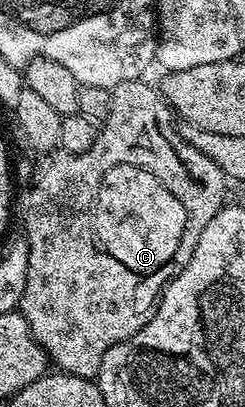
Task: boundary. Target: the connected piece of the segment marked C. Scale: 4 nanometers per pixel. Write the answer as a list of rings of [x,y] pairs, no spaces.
[[[142,78],[133,81],[121,81],[121,85],[110,88],[111,104],[107,118],[102,120],[99,127],[99,136],[85,153],[74,155],[62,149],[56,149],[44,154],[43,159],[35,167],[35,176],[31,179],[31,188],[27,191],[27,200],[23,203],[23,231],[27,240],[27,252],[29,253],[29,269],[25,277],[25,293],[21,297],[18,310],[22,311],[25,321],[29,321],[29,329],[35,340],[43,347],[43,352],[52,364],[55,363],[60,372],[68,375],[76,375],[82,379],[91,379],[98,376],[99,366],[103,360],[103,354],[113,345],[123,343],[133,333],[137,333],[146,325],[153,316],[155,308],[159,305],[159,297],[162,295],[168,283],[177,278],[181,269],[189,265],[193,257],[193,249],[197,249],[197,237],[201,237],[201,229],[213,221],[215,214],[225,205],[223,190],[229,185],[223,171],[213,161],[193,149],[192,145],[182,140],[178,132],[173,112],[163,99],[158,90],[155,91],[149,84],[143,83]]]

